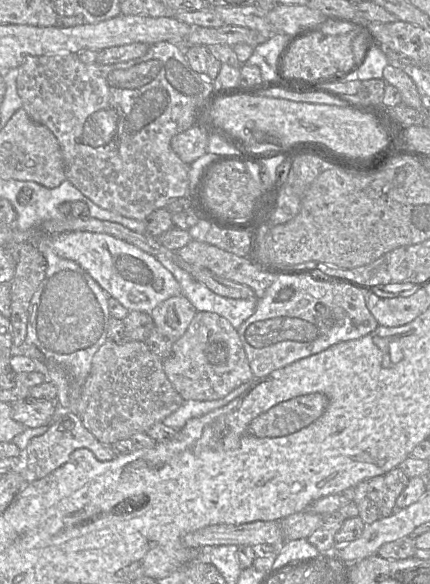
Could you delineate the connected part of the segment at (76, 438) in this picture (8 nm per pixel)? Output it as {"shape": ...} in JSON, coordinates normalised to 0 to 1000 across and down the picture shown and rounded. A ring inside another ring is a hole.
{"shape":[[[151,702],[137,719],[119,724],[114,733],[93,747],[70,753],[58,781],[63,788],[63,810],[70,820],[93,820],[149,796],[165,776],[184,767],[207,769],[230,789],[256,789],[267,777],[256,764],[235,759],[212,740],[207,740],[170,704]]]}

